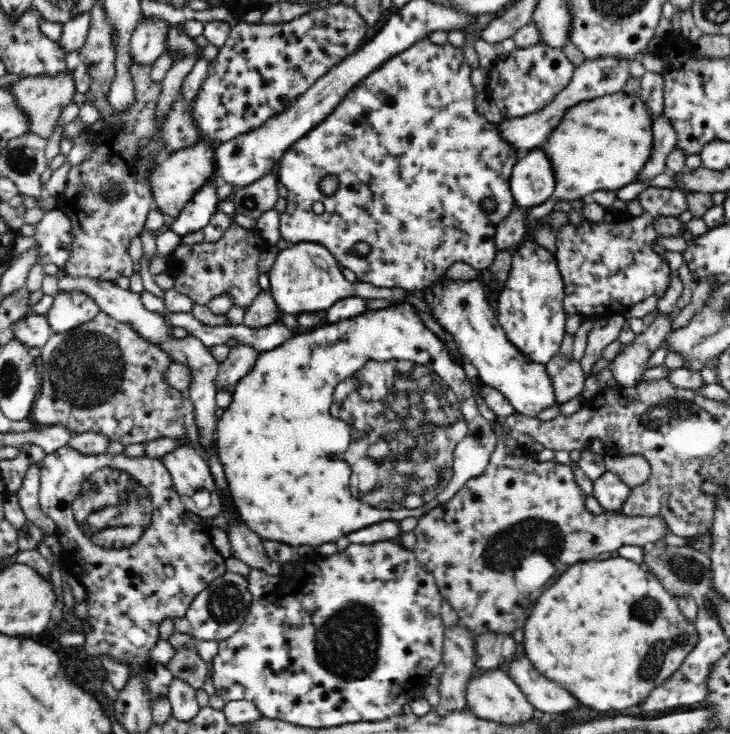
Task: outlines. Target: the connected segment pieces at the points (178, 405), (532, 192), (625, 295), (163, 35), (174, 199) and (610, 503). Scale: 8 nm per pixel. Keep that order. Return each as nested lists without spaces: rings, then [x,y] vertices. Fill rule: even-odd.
[[[101,312],[91,322],[60,334],[54,333],[41,349],[40,358],[44,372],[40,396],[32,406],[32,421],[44,426],[60,426],[70,435],[102,435],[109,442],[124,445],[143,444],[158,437],[188,435],[190,446],[199,452],[192,403],[185,392],[168,386],[163,379],[163,370],[172,364],[170,357],[162,349],[148,345],[144,338],[130,329],[130,325],[120,324]]]
[[[536,147],[519,157],[510,176],[514,202],[531,209],[553,197],[556,175],[544,147]]]
[[[647,187],[637,195],[637,203],[642,212],[638,216],[619,215],[618,220],[593,222],[582,217],[578,224],[568,221],[555,231],[555,257],[565,283],[565,312],[585,318],[608,318],[626,315],[632,306],[654,298],[657,301],[664,298],[669,290],[671,281],[670,262],[663,250],[656,245],[657,232],[654,224],[660,216],[679,217],[688,210],[688,199],[684,189],[670,189],[663,187]]]
[[[160,16],[144,17],[133,30],[130,39],[130,55],[138,63],[152,63],[167,52],[166,42],[170,36],[168,21]]]
[[[200,140],[196,146],[192,148],[184,148],[184,150],[178,150],[169,154],[158,163],[151,170],[151,177],[149,178],[149,185],[151,188],[151,195],[155,201],[156,208],[168,219],[168,221],[173,221],[175,218],[180,216],[182,208],[184,205],[192,198],[196,189],[212,174],[215,169],[215,154],[214,149],[216,145],[211,144],[211,142],[205,142],[205,140]]]
[[[606,471],[598,480],[593,481],[591,495],[599,502],[606,514],[614,514],[622,510],[630,496],[631,488],[620,476]]]

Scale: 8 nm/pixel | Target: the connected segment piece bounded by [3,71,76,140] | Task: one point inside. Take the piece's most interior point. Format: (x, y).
(41, 100)

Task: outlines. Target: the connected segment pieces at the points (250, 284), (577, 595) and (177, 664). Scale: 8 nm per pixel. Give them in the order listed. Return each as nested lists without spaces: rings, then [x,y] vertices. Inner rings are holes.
[[[234,221],[224,236],[214,243],[180,245],[167,255],[165,273],[174,280],[174,290],[191,297],[196,304],[207,305],[214,296],[228,292],[234,305],[248,308],[263,289],[259,284],[259,253],[265,242],[256,231],[244,229]]]
[[[621,557],[599,562],[585,561],[568,568],[568,572],[562,574],[550,590],[534,601],[534,608],[523,629],[524,655],[532,664],[546,678],[572,692],[581,704],[602,712],[642,706],[658,686],[672,678],[684,658],[700,642],[695,621],[688,621],[678,607],[677,597],[666,590],[652,572]],[[650,648],[652,666],[640,666]]]
[[[182,649],[177,651],[175,657],[167,665],[168,669],[196,690],[205,689],[208,685],[208,671],[206,663],[200,659],[194,649]]]

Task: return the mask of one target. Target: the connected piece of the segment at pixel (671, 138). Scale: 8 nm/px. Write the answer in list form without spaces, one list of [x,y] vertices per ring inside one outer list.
[[[666,111],[662,112],[653,120],[652,124],[652,156],[650,156],[650,162],[644,164],[644,176],[639,180],[647,180],[666,172],[664,170],[664,161],[666,156],[676,148],[676,142],[678,140],[678,133],[676,133],[676,127],[672,125],[670,117],[666,115]]]

